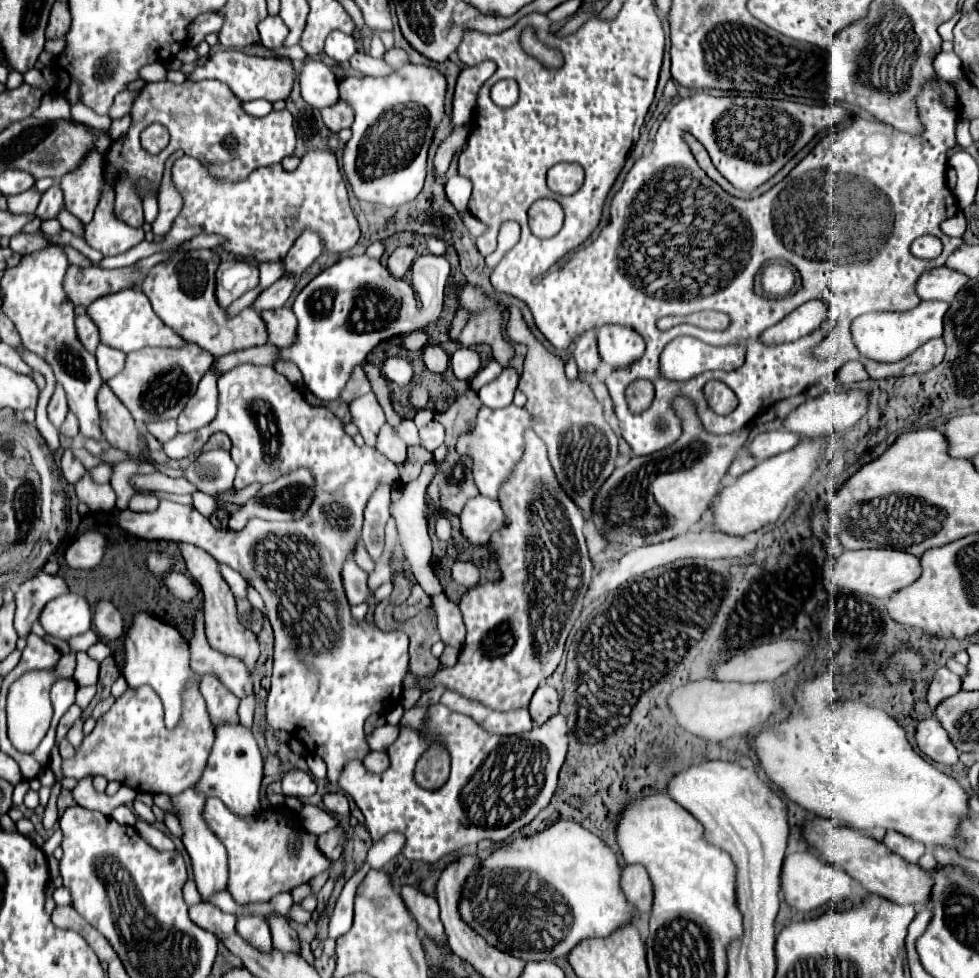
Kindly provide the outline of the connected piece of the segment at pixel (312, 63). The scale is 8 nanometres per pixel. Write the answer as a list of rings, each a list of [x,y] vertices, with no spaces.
[[[308,58],[298,76],[302,98],[314,108],[326,108],[328,104],[336,104],[338,84],[332,68],[328,68],[320,60]]]

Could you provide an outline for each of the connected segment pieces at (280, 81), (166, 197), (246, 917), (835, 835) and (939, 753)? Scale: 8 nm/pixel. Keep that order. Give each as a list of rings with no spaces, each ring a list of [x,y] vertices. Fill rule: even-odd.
[[[218,50],[206,60],[206,64],[196,66],[196,70],[188,74],[188,80],[204,80],[204,78],[214,78],[228,84],[228,88],[244,102],[258,98],[276,102],[284,100],[290,94],[294,82],[294,68],[288,58],[256,58],[246,56],[240,50]]]
[[[174,152],[168,158],[168,162],[166,162],[164,178],[162,178],[160,192],[158,192],[158,208],[160,208],[160,212],[158,212],[156,220],[152,222],[152,232],[156,236],[168,234],[170,228],[172,228],[172,224],[174,224],[174,220],[176,220],[176,216],[182,210],[182,198],[180,198],[180,194],[176,192],[176,188],[172,186],[172,180],[170,180],[170,168],[172,168],[174,160],[180,158],[180,156],[184,156],[184,154],[182,152]]]
[[[238,914],[236,916],[236,930],[238,934],[248,940],[252,946],[260,950],[272,950],[272,940],[270,940],[270,928],[266,922],[266,916],[260,914]]]
[[[814,818],[806,822],[804,836],[814,848],[822,850],[824,858],[830,864],[842,866],[858,884],[862,884],[866,892],[878,894],[894,904],[928,904],[930,902],[934,878],[918,864],[902,860],[900,856],[890,852],[882,842],[866,838],[856,828],[848,828],[848,826],[842,828],[842,826],[832,824],[832,820],[828,818]]]
[[[936,718],[922,720],[916,726],[914,740],[926,758],[940,762],[944,766],[958,764],[960,752],[954,748],[954,744],[948,740],[948,736],[944,736],[944,728],[940,728],[940,724],[936,724]]]

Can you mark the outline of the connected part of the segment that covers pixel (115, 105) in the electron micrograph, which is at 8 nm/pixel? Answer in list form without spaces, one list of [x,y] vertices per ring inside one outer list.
[[[128,90],[116,94],[116,98],[114,98],[114,102],[112,102],[110,110],[108,110],[108,116],[110,116],[112,120],[126,116],[126,114],[130,112],[130,106],[132,106],[134,96],[136,96],[136,92],[128,92]]]

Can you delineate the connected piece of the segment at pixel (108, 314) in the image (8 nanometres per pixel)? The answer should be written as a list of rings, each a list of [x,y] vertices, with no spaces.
[[[124,290],[114,292],[112,296],[102,296],[88,306],[88,316],[100,328],[100,342],[110,344],[122,352],[142,350],[146,346],[162,346],[162,348],[184,348],[186,340],[178,336],[170,326],[166,326],[152,310],[150,300],[142,290]]]

